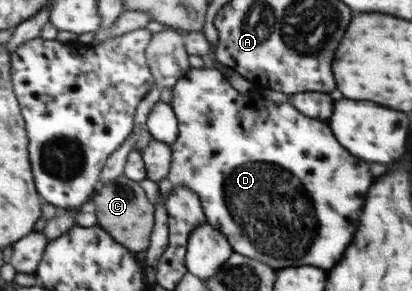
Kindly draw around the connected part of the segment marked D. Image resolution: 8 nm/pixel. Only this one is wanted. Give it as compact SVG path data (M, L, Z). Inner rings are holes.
M214 68L188 69L171 89L169 105L175 112L179 133L169 145L171 161L168 175L157 183L161 200L154 205L154 231L145 249L146 265L153 267L167 244L165 197L171 189L185 187L199 197L207 224L219 230L236 253L262 261L274 269L298 265L316 265L320 269L334 267L356 231L360 209L365 201L360 197L366 195L374 181L368 165L340 147L328 123L306 117L288 103L265 102L254 91L238 93Z

